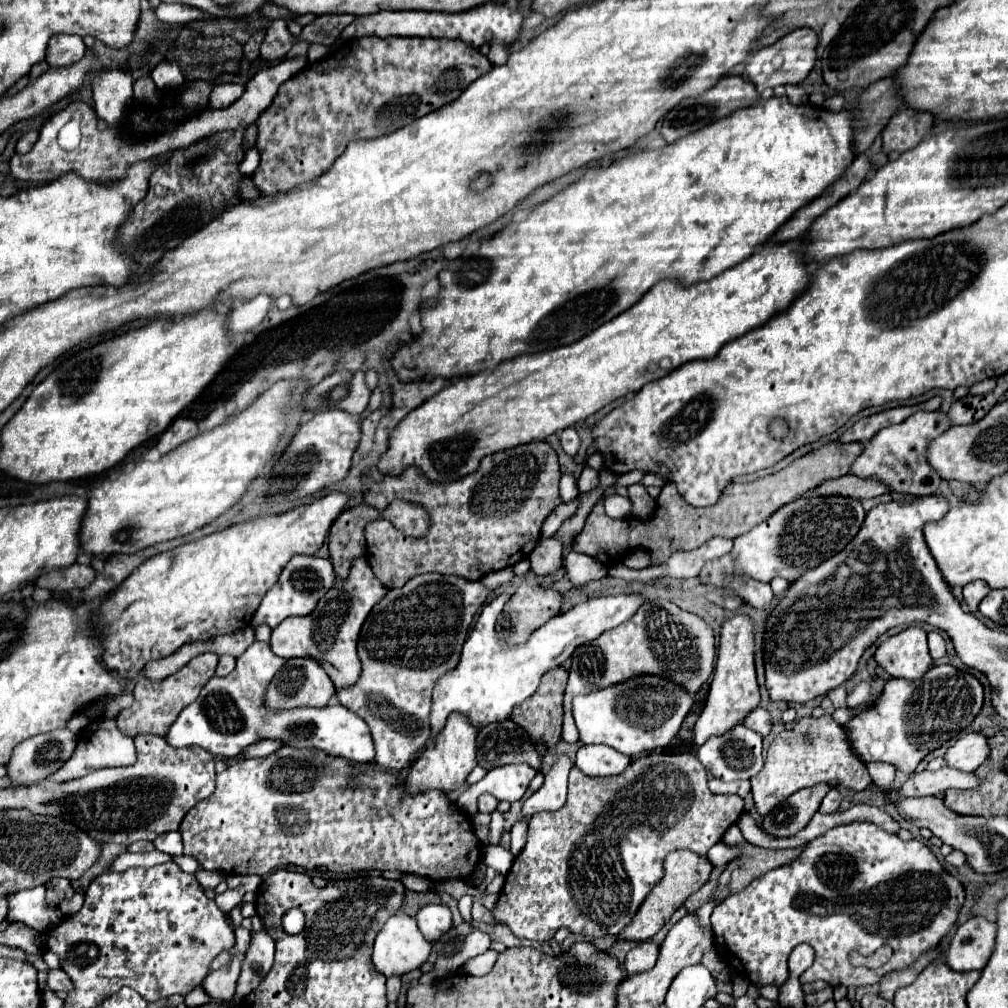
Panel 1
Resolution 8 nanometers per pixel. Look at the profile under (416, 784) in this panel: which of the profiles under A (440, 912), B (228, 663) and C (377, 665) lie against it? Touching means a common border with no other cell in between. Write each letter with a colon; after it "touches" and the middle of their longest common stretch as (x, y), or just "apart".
A: apart
B: apart
C: touches (417, 756)

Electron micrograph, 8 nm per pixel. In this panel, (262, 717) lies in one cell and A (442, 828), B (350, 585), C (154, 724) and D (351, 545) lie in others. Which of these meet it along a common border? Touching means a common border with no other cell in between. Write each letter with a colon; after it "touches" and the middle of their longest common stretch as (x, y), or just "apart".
A: touches (329, 753)
B: touches (276, 654)
C: touches (187, 705)
D: apart

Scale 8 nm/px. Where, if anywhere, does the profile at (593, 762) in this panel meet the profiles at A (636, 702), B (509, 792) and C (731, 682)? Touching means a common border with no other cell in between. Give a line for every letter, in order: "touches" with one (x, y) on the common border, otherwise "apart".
A: touches (611, 748)
B: apart
C: apart

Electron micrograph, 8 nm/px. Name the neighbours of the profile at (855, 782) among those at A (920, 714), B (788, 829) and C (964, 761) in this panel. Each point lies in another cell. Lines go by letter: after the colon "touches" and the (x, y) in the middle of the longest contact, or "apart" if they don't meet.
A: touches (851, 746)
B: touches (795, 792)
C: apart

